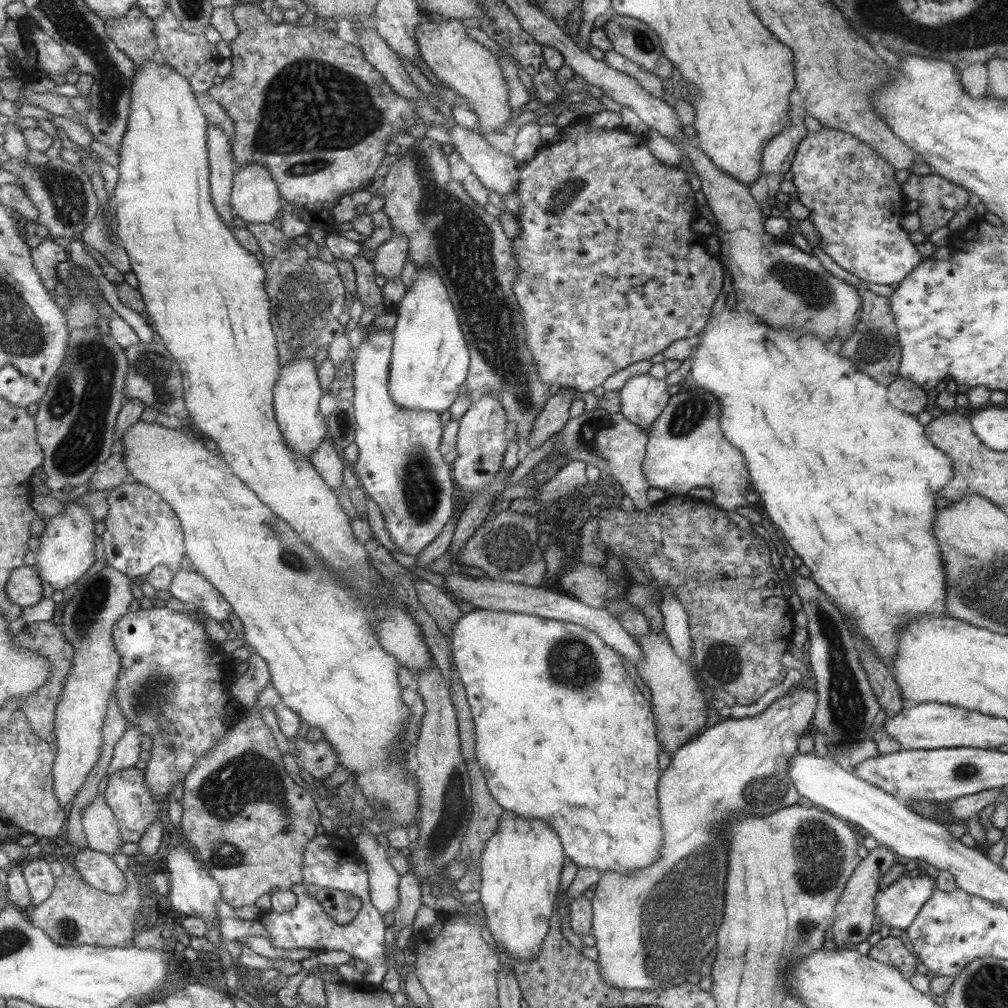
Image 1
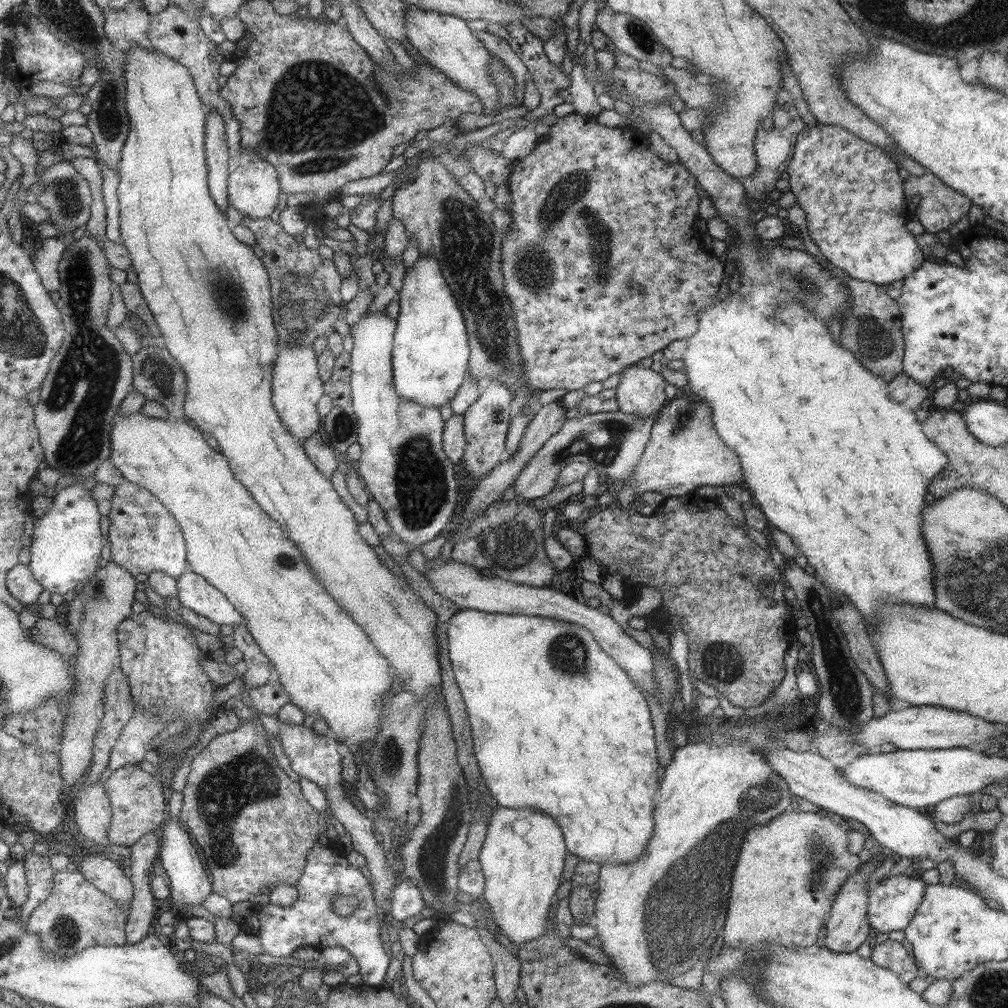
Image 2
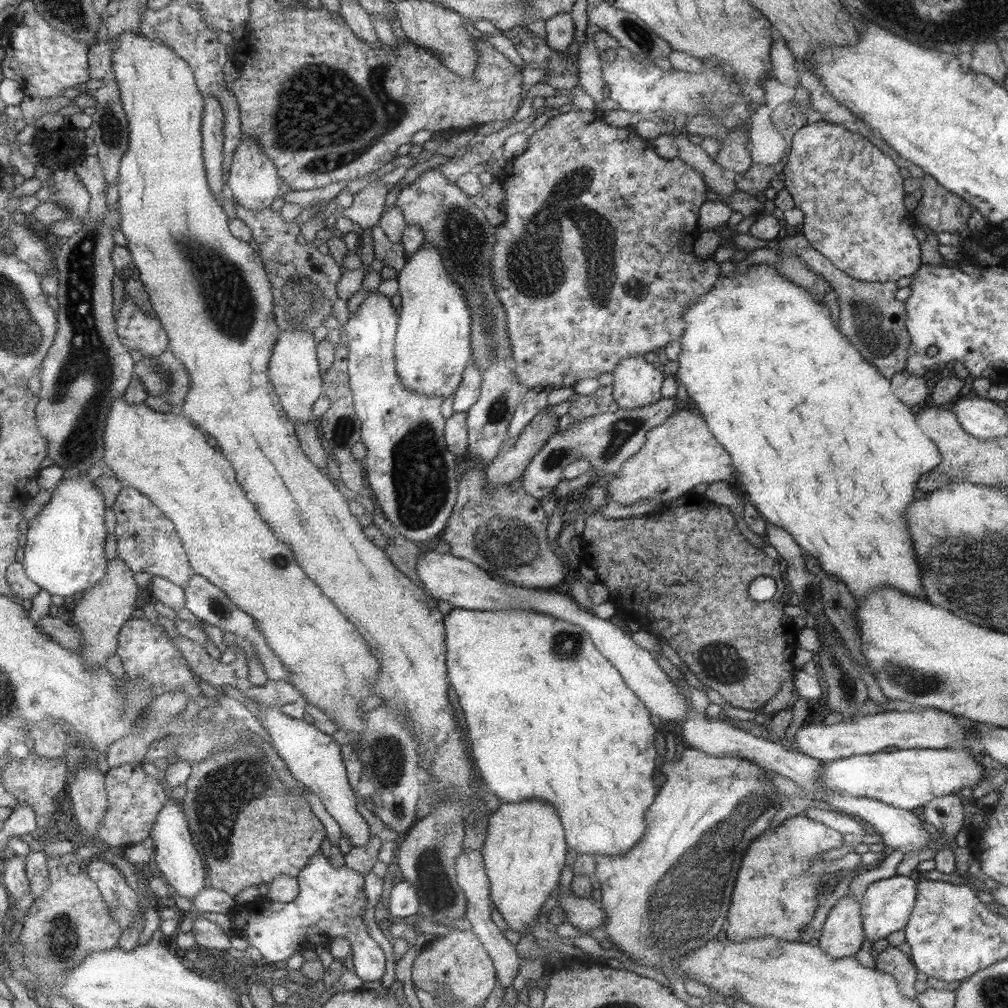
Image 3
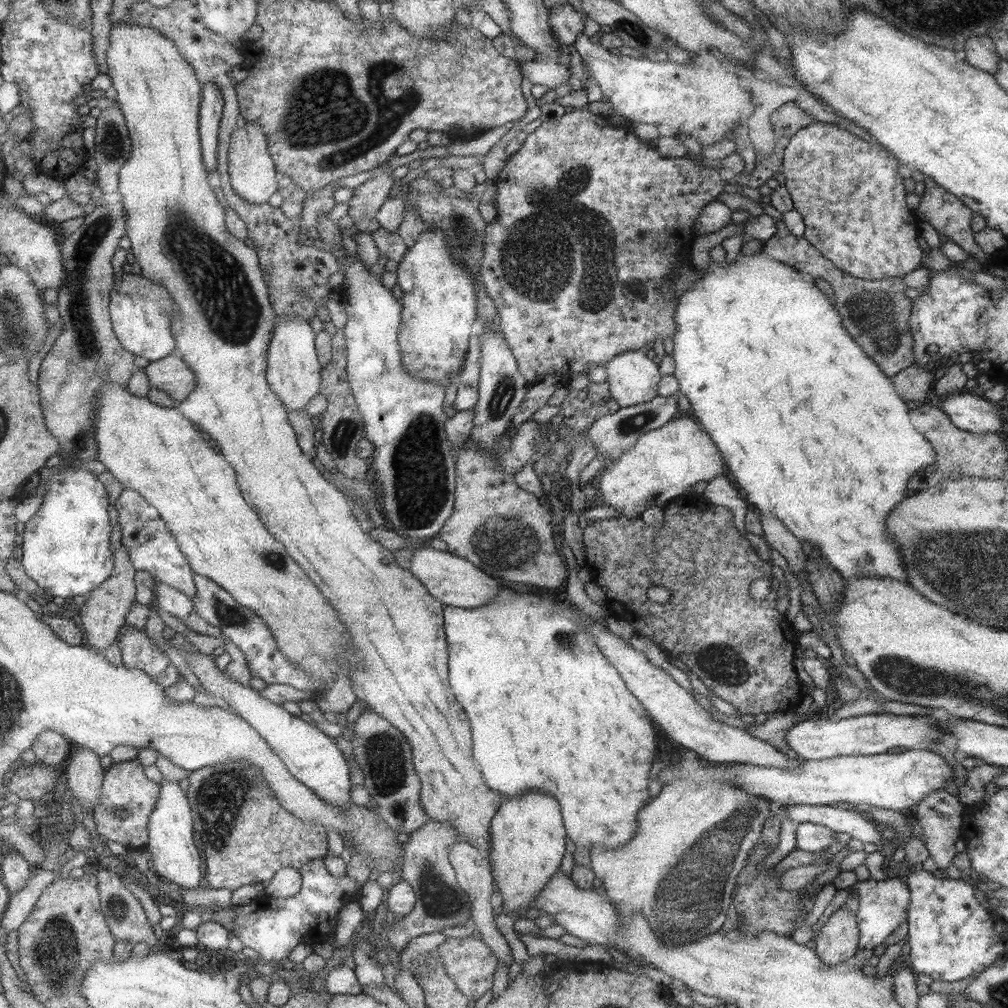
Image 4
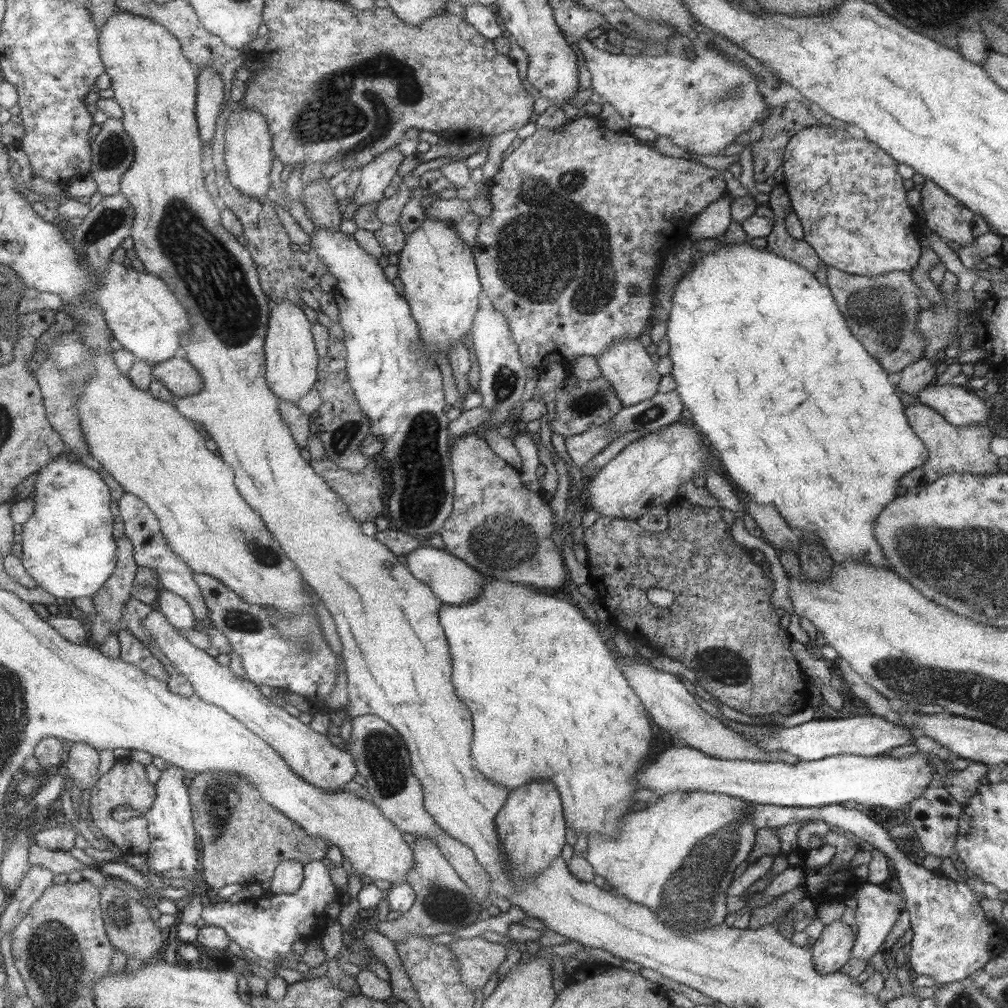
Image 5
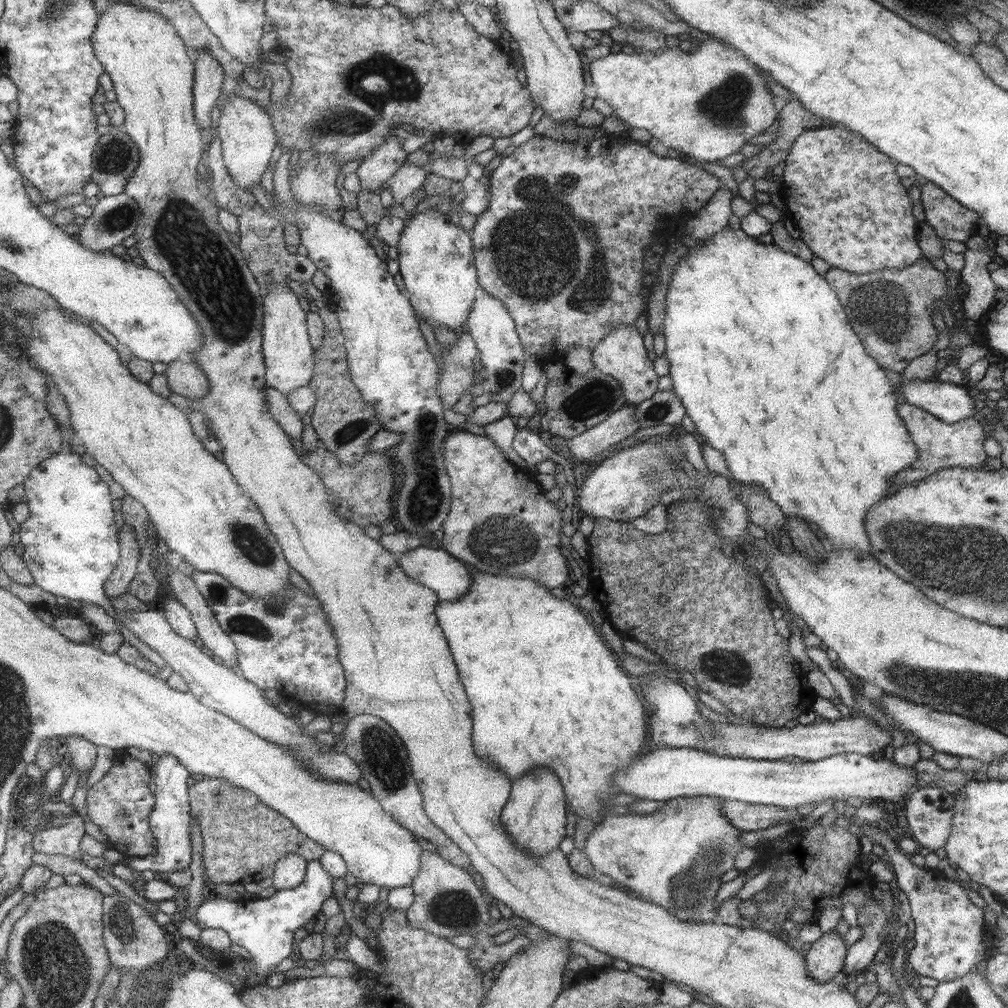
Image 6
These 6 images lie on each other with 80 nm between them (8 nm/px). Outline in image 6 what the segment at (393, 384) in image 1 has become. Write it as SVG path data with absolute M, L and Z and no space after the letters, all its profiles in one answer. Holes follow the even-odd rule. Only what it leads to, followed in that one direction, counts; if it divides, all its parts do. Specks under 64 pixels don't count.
M435 207L413 215L403 227L398 250L398 273L409 293L419 320L433 328L445 326L454 332L468 320L477 290L477 274L471 256L471 235L459 225L447 224Z

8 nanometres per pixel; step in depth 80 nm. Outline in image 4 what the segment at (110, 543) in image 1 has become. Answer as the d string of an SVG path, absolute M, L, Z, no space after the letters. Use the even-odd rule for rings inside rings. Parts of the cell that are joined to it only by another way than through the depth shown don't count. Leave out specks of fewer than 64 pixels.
M124 489L115 507L119 513L118 524L122 530L121 542L129 551L129 557L136 569L153 574L158 581L181 590L183 594L187 594L193 600L197 596L194 580L196 574L187 560L187 556L179 548L177 538L169 530L169 524L161 518L158 510L142 494L133 489Z

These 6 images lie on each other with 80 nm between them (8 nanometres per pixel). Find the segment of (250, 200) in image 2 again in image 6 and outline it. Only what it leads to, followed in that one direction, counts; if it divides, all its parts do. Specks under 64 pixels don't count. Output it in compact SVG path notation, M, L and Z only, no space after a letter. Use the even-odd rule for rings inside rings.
M236 96L228 98L219 110L219 125L214 133L219 134L223 141L225 167L235 179L235 183L247 191L259 184L263 172L267 170L271 150L275 146L276 133L271 118L267 118L267 114L253 102Z

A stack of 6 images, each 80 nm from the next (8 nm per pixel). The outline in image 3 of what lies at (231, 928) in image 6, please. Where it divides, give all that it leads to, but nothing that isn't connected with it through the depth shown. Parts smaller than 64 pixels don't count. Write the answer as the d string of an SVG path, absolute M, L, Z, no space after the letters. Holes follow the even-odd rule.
M317 851L309 858L308 864L300 870L296 876L298 882L298 895L295 900L289 903L275 903L268 902L263 897L256 898L253 902L245 903L243 906L235 908L227 917L227 921L233 922L233 929L241 936L245 936L247 942L253 948L257 948L259 954L262 956L262 962L279 962L285 960L295 954L299 950L305 950L305 944L311 944L311 948L317 944L328 945L331 938L342 936L347 940L350 946L350 954L348 965L350 969L362 980L362 982L375 982L380 980L385 970L385 958L383 958L383 950L375 941L371 940L371 936L367 934L367 928L363 925L363 910L367 908L367 897L364 891L364 877L362 874L353 872L352 869L345 867L345 865L333 868L329 864L329 860Z

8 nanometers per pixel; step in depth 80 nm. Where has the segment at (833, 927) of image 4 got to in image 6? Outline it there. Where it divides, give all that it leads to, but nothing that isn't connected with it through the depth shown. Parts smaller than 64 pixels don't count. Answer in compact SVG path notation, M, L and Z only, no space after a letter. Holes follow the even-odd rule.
M834 929L811 943L804 955L808 975L816 981L827 982L842 972L848 946Z

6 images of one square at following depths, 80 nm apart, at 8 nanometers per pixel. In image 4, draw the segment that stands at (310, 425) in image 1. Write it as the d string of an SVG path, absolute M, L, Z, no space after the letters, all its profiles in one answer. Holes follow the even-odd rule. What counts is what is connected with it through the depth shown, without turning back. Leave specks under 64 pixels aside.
M297 317L291 319L276 318L272 340L268 346L267 381L277 394L281 394L281 402L288 412L304 411L306 404L320 390L320 363L316 357L316 334Z

